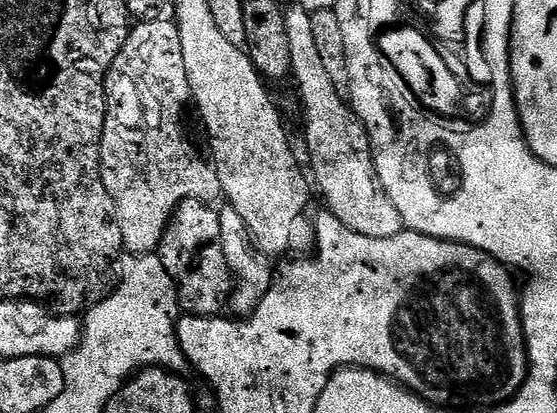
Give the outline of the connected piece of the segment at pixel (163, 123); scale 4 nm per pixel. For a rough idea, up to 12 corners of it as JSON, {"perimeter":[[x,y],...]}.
{"perimeter":[[175,20],[108,68],[100,169],[124,249],[159,250],[182,202],[222,197],[184,134]]}

